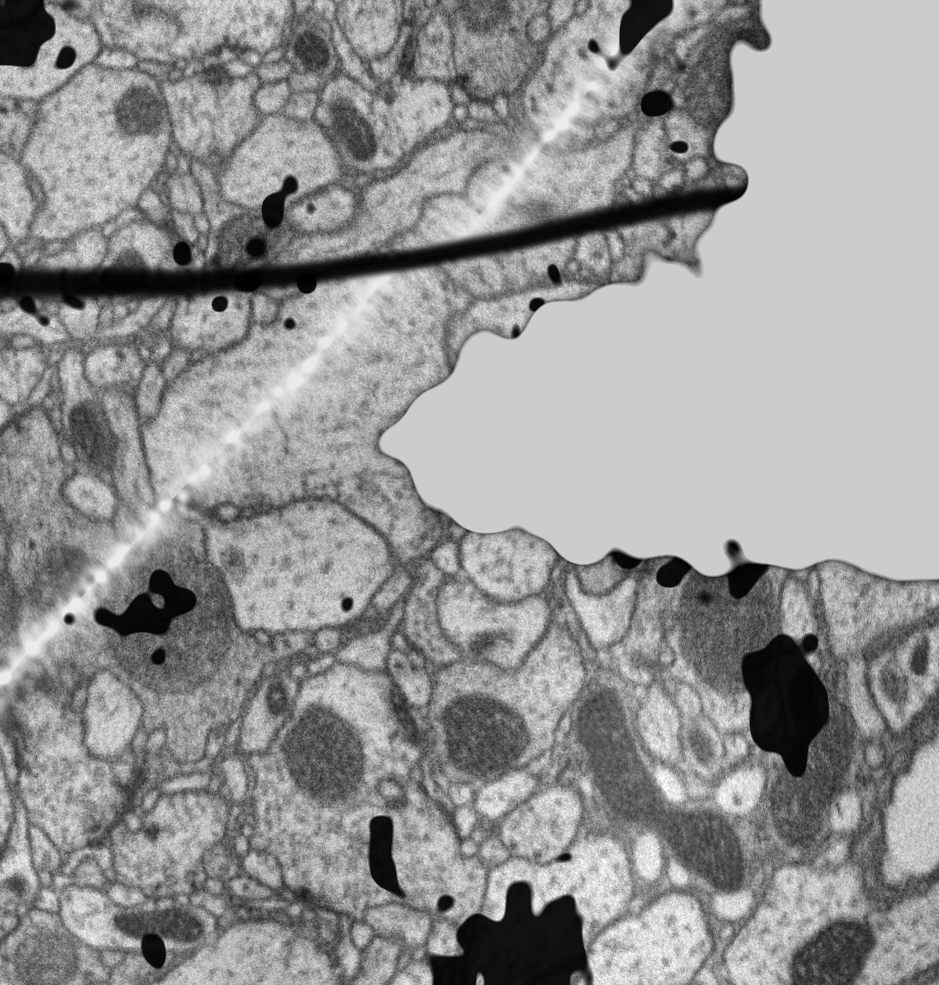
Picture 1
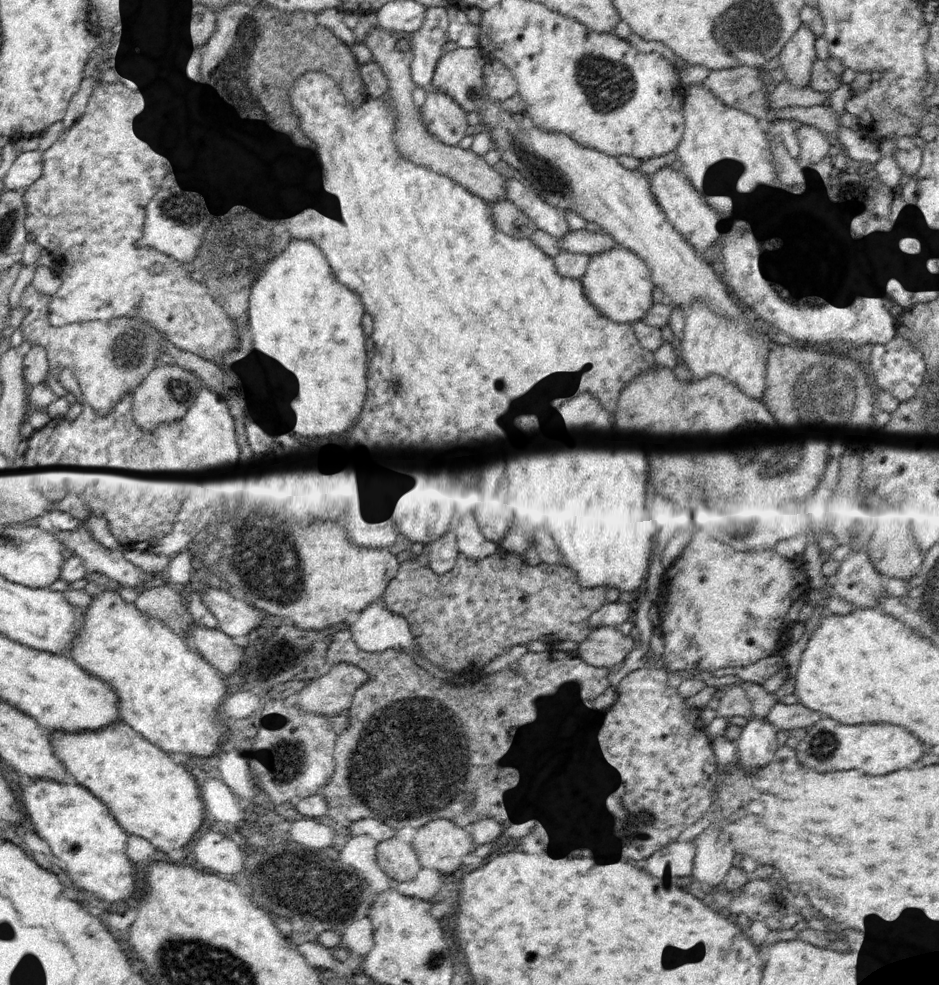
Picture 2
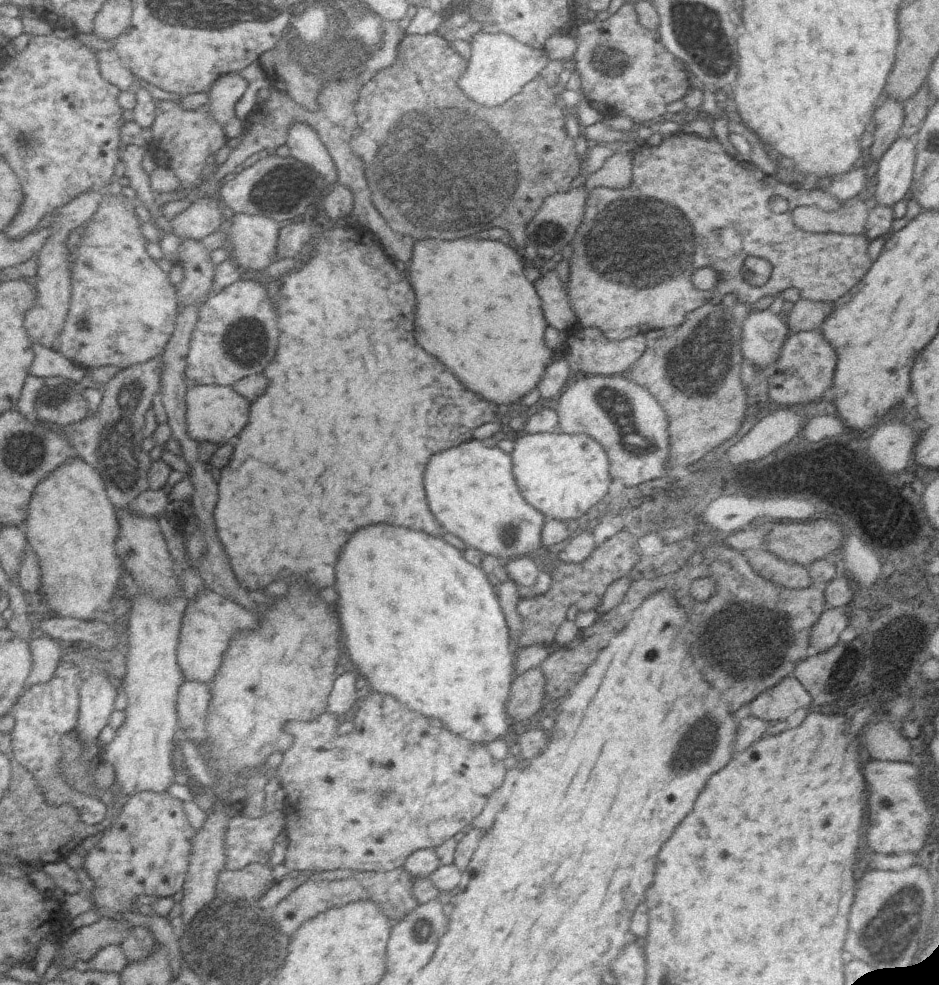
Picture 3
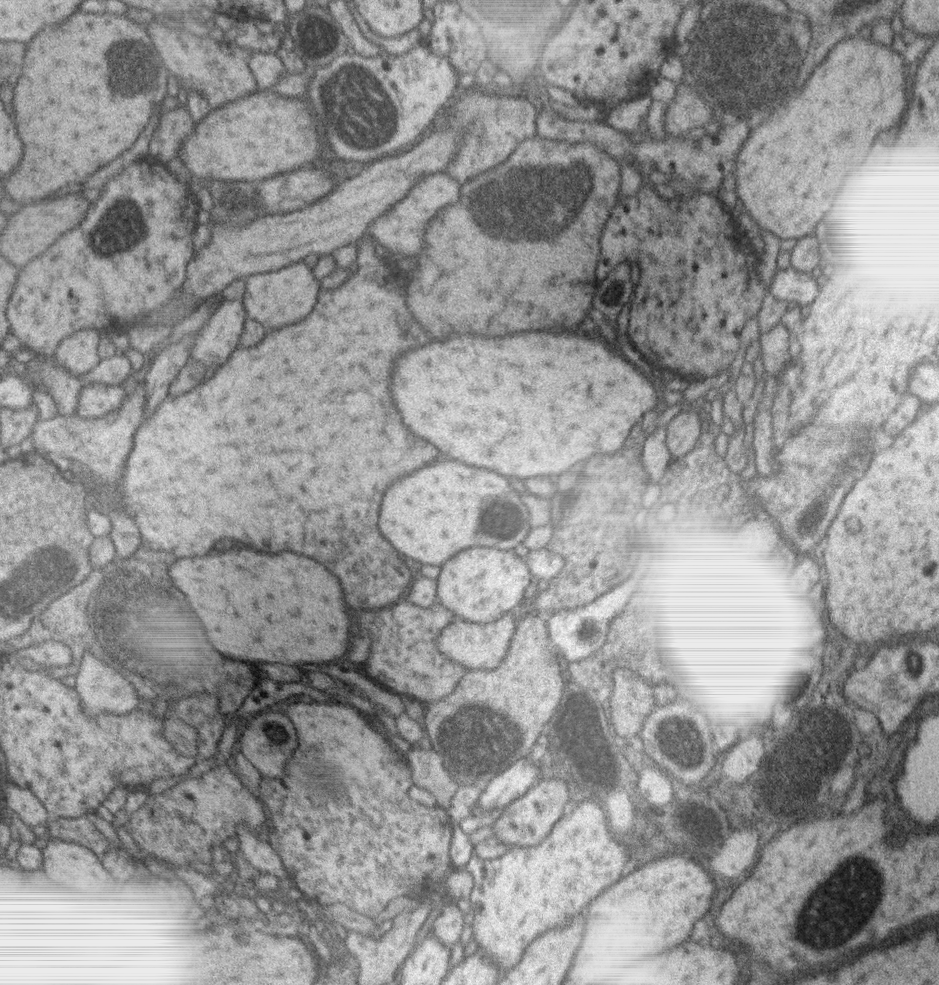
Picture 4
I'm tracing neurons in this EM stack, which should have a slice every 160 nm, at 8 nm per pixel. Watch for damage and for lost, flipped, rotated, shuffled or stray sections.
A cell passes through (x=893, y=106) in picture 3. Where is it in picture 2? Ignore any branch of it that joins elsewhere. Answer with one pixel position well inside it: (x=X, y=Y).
(x=96, y=559)

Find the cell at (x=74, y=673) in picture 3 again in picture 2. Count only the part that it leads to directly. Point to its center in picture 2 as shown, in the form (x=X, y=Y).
(x=897, y=366)

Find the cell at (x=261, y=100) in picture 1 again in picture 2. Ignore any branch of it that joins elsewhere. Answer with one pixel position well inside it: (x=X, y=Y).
(x=813, y=146)

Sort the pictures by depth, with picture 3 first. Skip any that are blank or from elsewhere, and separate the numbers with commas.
3, 1, 4, 2

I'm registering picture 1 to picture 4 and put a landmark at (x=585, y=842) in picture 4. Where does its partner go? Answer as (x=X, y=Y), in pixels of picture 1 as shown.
(x=607, y=850)

